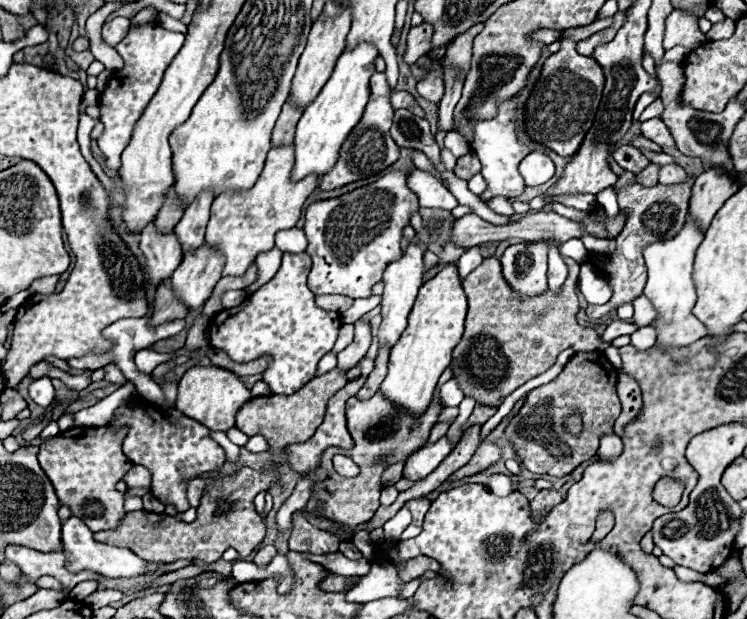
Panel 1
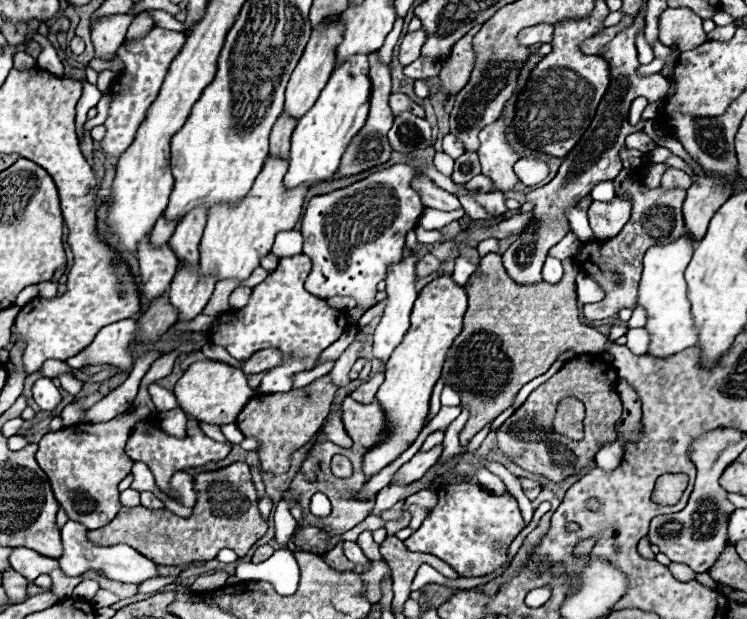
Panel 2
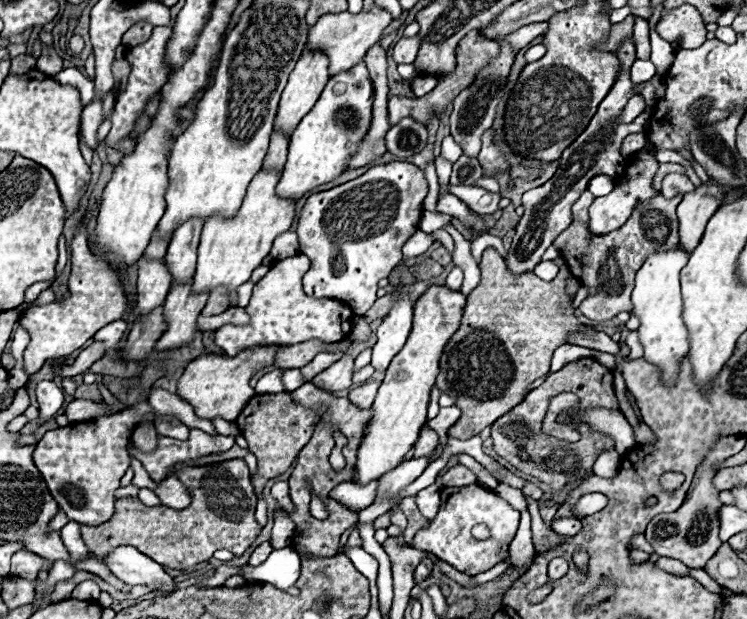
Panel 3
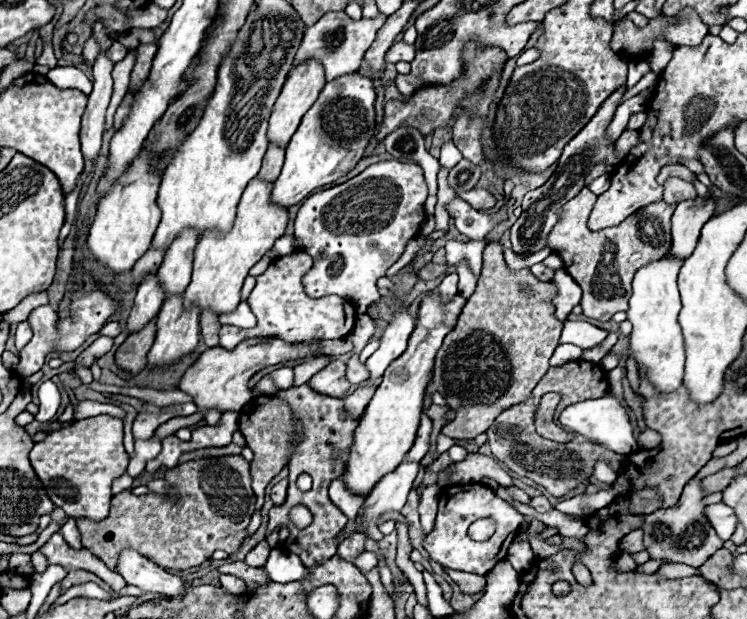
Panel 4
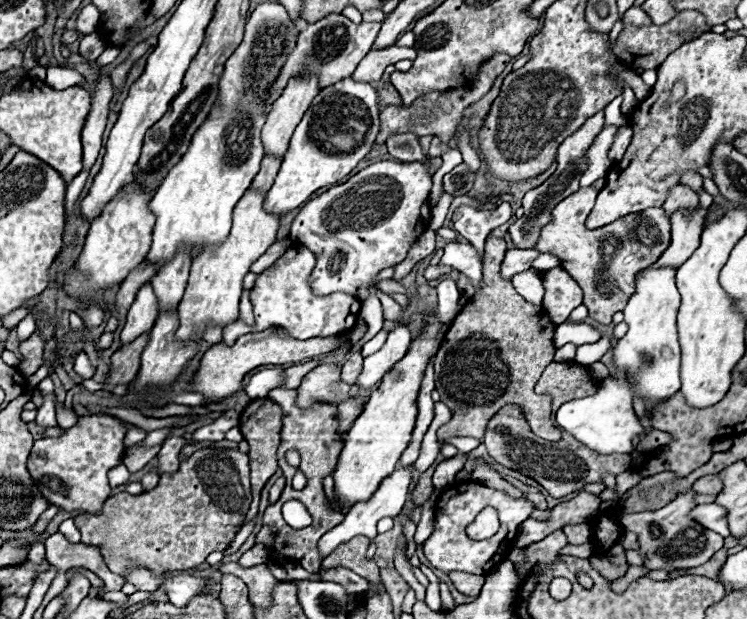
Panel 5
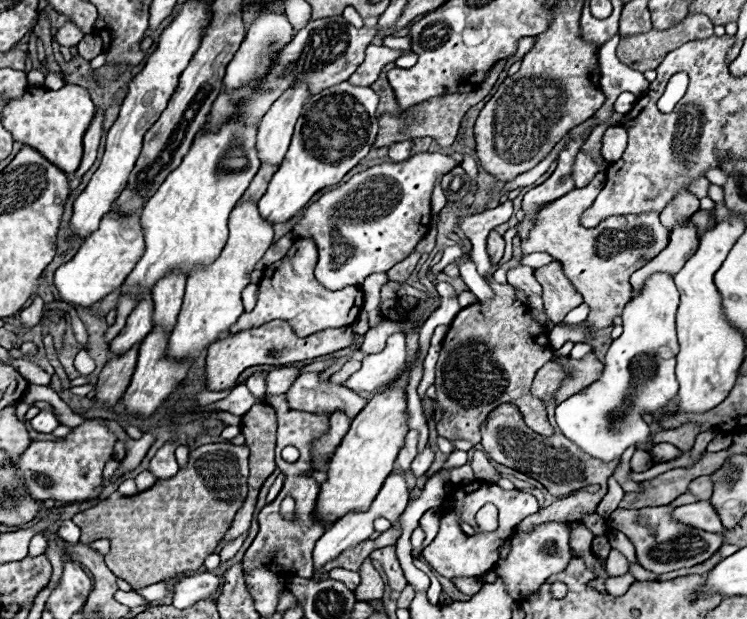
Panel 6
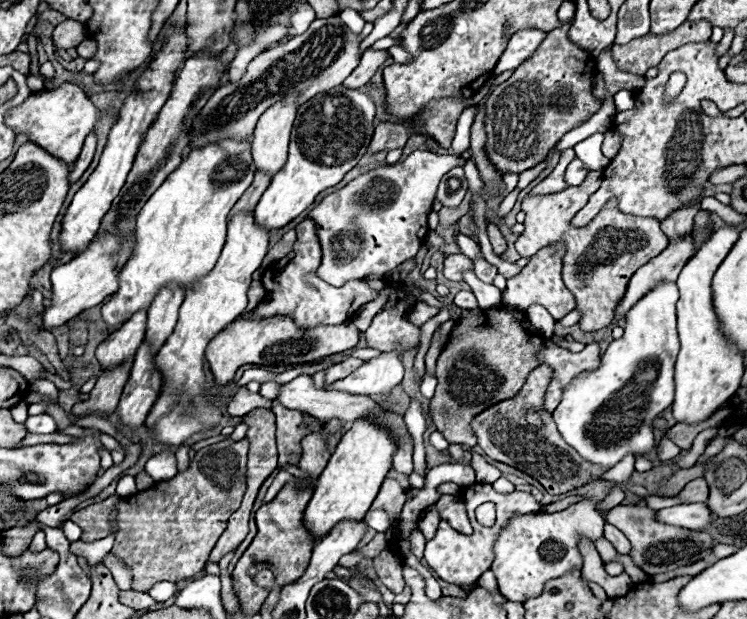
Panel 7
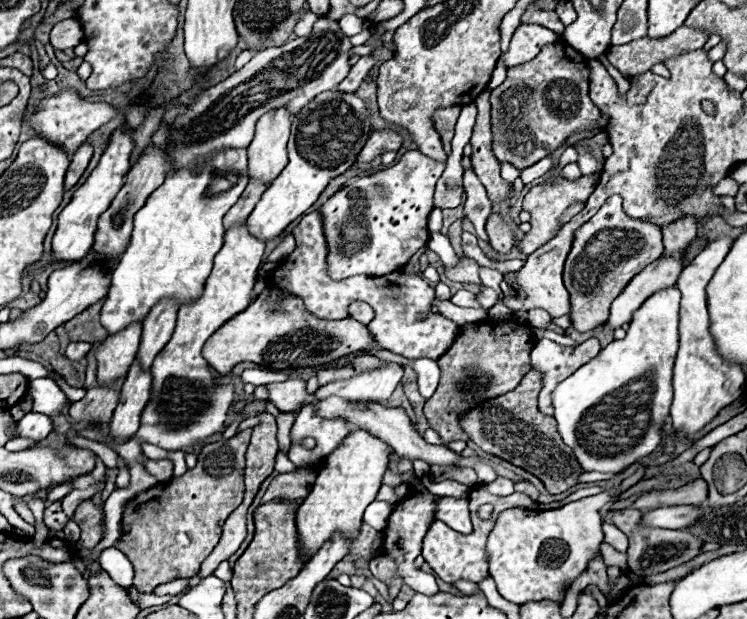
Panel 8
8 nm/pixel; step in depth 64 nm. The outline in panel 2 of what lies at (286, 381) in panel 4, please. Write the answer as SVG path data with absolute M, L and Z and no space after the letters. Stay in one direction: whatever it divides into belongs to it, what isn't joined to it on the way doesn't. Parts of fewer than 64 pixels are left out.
M326 362L326 364L320 364L320 366L316 366L314 370L310 370L310 372L300 372L300 374L294 374L292 376L292 386L294 388L304 388L304 386L308 386L310 382L314 382L316 378L320 378L320 376L324 376L324 374L328 374L328 370L330 370L330 366L332 366L334 362Z

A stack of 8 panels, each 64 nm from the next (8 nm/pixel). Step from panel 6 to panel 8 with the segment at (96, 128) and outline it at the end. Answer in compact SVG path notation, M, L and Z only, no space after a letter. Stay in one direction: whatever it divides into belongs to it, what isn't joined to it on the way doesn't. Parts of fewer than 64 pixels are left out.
M84 144L80 146L74 154L72 154L72 160L70 160L70 166L68 166L68 172L64 176L64 190L70 190L78 178L84 174L88 162L90 162L90 156L92 156L92 146L90 144Z

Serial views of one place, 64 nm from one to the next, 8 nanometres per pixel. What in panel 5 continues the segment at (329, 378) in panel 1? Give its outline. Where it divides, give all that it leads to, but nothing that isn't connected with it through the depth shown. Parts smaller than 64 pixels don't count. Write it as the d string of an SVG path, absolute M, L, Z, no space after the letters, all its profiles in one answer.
M258 398L254 402L250 402L250 406L240 414L240 430L242 436L246 438L246 442L250 444L250 484L252 494L252 504L244 516L244 524L248 524L256 512L258 512L260 504L260 492L264 488L264 484L268 482L268 478L278 470L278 458L276 458L276 450L278 450L278 430L282 428L282 410L278 410L278 406L274 406L274 402L270 402L268 398Z

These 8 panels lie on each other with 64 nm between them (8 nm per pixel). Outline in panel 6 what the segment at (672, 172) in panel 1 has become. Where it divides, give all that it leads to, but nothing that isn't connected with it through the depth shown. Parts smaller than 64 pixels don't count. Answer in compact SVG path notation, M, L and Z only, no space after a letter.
M686 192L686 194L680 194L678 198L674 198L674 202L670 202L670 206L666 206L666 210L660 214L660 222L668 230L674 230L678 224L688 222L690 216L696 214L698 210L700 210L700 200L694 194Z

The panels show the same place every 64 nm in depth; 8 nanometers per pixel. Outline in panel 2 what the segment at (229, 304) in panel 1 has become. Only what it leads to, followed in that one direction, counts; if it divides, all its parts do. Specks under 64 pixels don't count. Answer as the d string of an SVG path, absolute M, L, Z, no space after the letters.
M238 286L238 288L232 292L232 296L230 296L230 306L232 306L234 310L244 308L244 306L248 304L248 300L250 300L250 294L252 294L252 290L250 290L248 286Z

